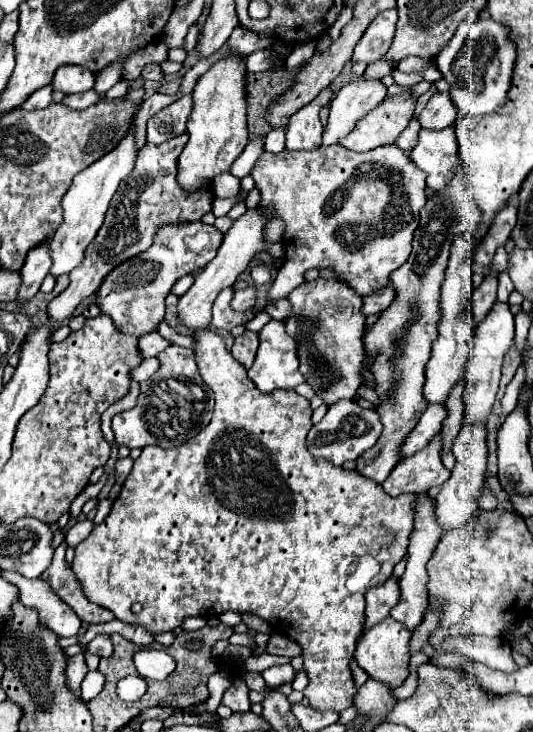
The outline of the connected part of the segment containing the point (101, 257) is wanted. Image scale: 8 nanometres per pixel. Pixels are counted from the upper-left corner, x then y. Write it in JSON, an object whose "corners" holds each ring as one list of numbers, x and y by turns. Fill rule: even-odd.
{"corners":[[182,133,172,141,166,141,164,145,144,145,140,149,134,171,120,183,116,197,112,197,110,209,106,213,106,221,100,227,96,241,88,245,88,253,84,253,84,261,76,269,72,269,70,285,50,301,48,315,52,323,60,323,72,317,78,303,100,289,108,271,148,249,154,241,156,229,162,229,164,225,182,225,190,221,200,221,200,217,212,209,214,197,210,189,200,189,192,195,192,193,184,193,176,183,176,161,186,141,188,135]]}

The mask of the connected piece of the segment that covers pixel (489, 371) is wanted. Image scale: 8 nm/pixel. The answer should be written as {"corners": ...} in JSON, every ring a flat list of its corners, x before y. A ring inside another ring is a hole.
{"corners":[[496,303,494,309,488,313,488,317,476,325,474,329,474,341,472,341,472,359,468,363,468,373,466,373,466,393,464,393,464,421,466,423,486,423,488,417,492,415,492,407,496,401,496,391,500,383,500,369,502,369,502,359,512,343,514,337,514,315,510,313,508,305]]}

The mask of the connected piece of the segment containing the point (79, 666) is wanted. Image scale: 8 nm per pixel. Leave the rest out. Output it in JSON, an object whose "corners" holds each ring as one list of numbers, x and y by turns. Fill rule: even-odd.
{"corners":[[74,655,68,659,68,669,66,669,66,677,68,677,68,685,70,689,80,695,80,683,84,679,84,675,88,673,86,669,86,663,84,663,84,655]]}

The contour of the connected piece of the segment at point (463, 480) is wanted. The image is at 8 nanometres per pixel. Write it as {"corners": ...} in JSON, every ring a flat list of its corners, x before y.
{"corners":[[468,425,464,427,452,447,452,453,456,457,456,467,452,469,450,479,442,485,440,493,436,495,436,521,442,531,454,531,462,529,472,521,474,513,478,511,478,497,484,487,484,473,486,473,486,457,488,457,488,447,486,447,486,427,484,425]]}

